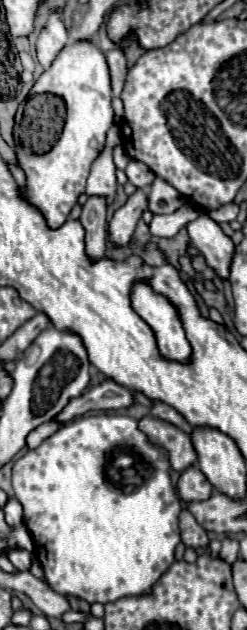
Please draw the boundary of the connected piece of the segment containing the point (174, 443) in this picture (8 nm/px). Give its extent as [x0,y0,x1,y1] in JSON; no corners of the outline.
[140,416,198,472]

